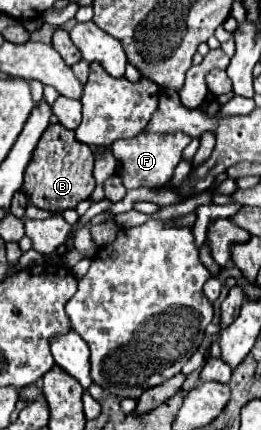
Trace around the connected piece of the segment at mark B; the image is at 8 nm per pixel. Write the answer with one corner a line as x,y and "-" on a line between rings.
55,123
39,139
33,157
25,169
25,183
21,187
27,193
27,199
41,209
61,213
65,209
75,209
79,201
87,199
95,189
93,179
93,151
89,145
75,141
75,131
63,129
63,125

